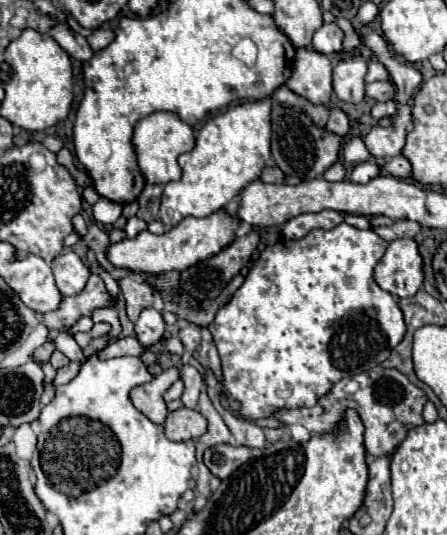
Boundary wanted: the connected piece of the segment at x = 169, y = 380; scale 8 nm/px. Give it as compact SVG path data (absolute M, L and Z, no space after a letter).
M169 368L163 370L159 376L155 376L151 382L141 384L137 388L131 390L131 402L133 406L143 412L151 422L155 424L163 424L167 418L167 408L165 408L165 400L163 400L163 392L179 378L179 370L177 368Z

